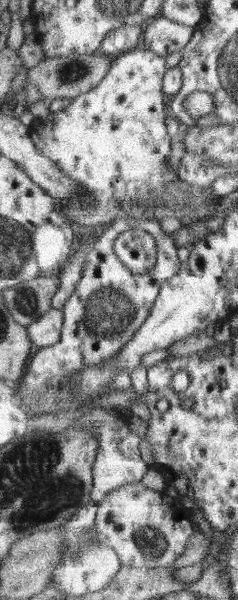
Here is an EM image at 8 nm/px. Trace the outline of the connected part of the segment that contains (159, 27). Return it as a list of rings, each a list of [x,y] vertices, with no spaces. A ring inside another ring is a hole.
[[[159,16],[146,27],[140,47],[151,49],[166,57],[171,52],[183,51],[189,44],[195,29],[196,27]]]

